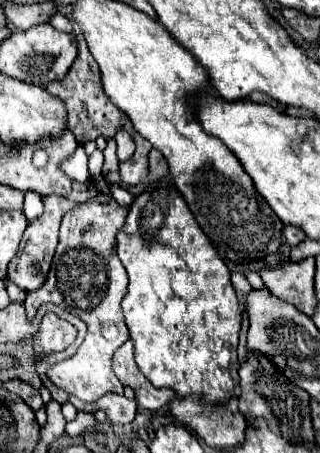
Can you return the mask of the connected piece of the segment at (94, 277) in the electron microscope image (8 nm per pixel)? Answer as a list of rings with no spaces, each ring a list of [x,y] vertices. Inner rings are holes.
[[[95,195],[63,217],[59,245],[47,275],[47,281],[37,291],[27,293],[25,309],[33,319],[43,303],[53,303],[71,311],[87,325],[87,337],[77,353],[49,371],[49,379],[63,391],[73,393],[81,401],[93,403],[105,393],[123,393],[121,381],[111,371],[111,357],[117,347],[129,339],[129,329],[121,313],[121,301],[127,293],[127,273],[115,255],[115,231],[123,227],[127,207],[117,205],[113,197]]]

